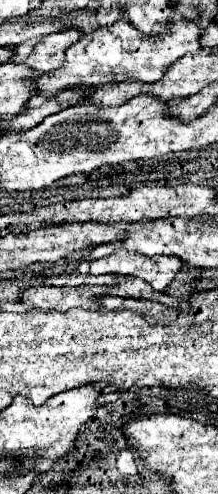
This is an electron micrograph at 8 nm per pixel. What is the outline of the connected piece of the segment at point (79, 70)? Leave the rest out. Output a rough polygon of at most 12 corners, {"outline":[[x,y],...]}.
{"outline":[[176,16],[168,36],[118,20],[84,34],[36,94],[108,82],[156,82],[200,50]]}

